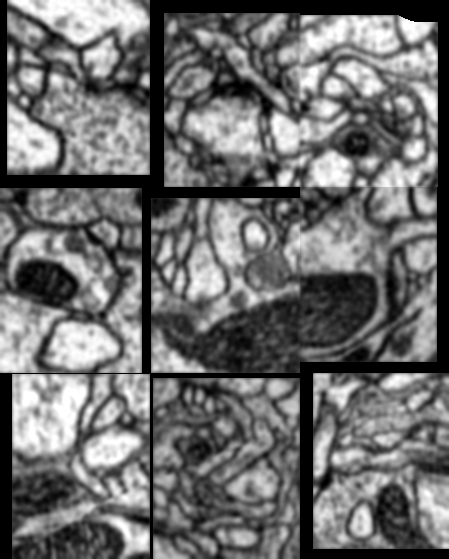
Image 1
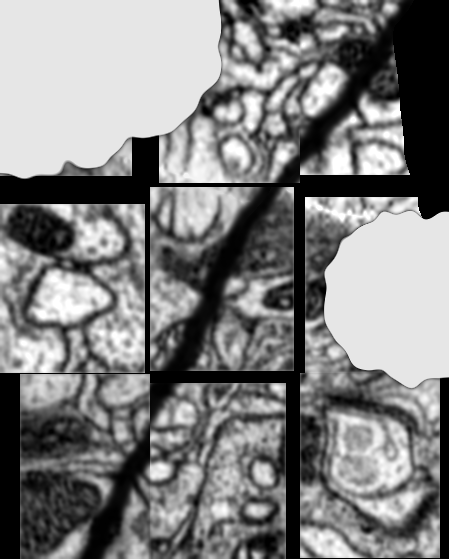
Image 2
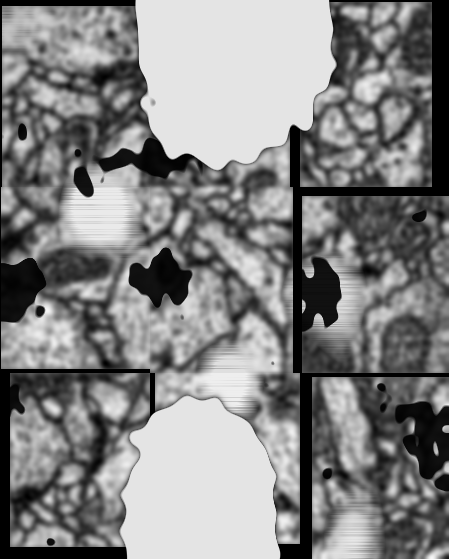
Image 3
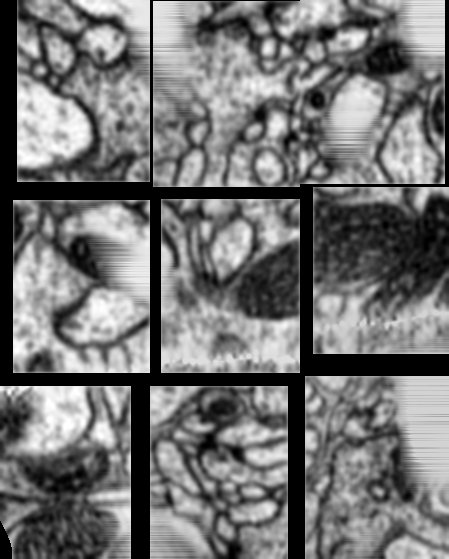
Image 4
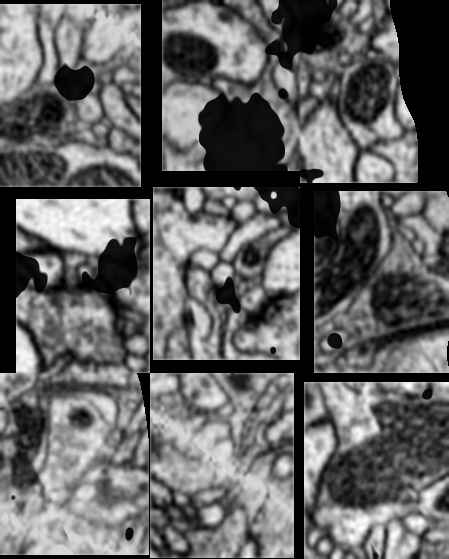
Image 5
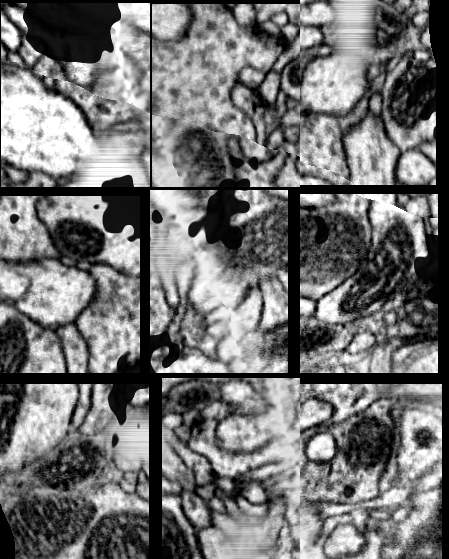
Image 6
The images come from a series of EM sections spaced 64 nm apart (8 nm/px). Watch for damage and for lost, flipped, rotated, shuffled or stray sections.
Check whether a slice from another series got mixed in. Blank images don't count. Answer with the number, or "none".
3

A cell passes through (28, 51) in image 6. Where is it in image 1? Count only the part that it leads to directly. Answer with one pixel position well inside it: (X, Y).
(33, 79)

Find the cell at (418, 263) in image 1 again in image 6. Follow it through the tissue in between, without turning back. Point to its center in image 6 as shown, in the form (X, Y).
(413, 169)

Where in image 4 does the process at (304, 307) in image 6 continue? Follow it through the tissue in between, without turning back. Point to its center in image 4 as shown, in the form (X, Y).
(331, 303)

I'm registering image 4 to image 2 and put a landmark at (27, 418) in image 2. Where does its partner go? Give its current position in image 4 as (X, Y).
(40, 452)

